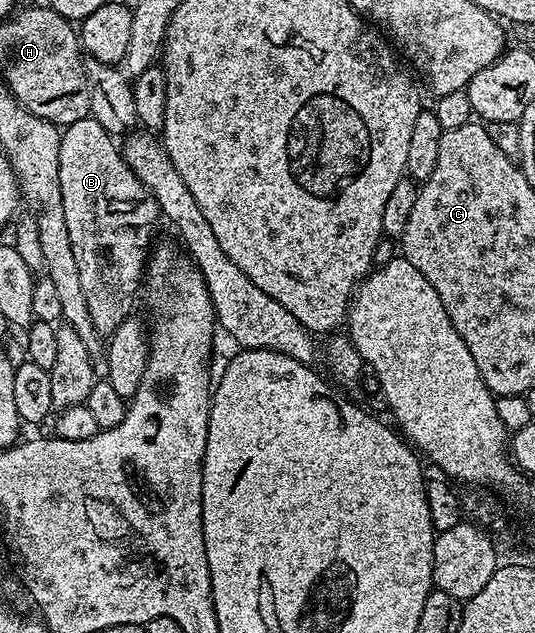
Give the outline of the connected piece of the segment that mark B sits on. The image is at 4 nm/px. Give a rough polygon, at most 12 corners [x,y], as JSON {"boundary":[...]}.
{"boundary":[[93,117],[58,183],[90,319],[111,335],[150,260],[155,193]]}

